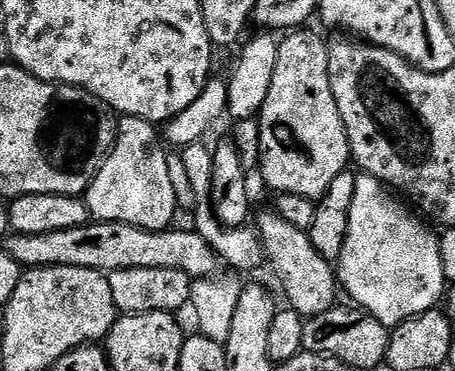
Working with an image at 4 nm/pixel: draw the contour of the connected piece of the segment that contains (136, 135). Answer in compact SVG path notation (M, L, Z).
M121 116L116 145L84 196L91 220L136 225L149 231L167 230L173 224L170 222L174 214L180 211L171 178L168 177L167 154L163 136L155 124L140 117Z

